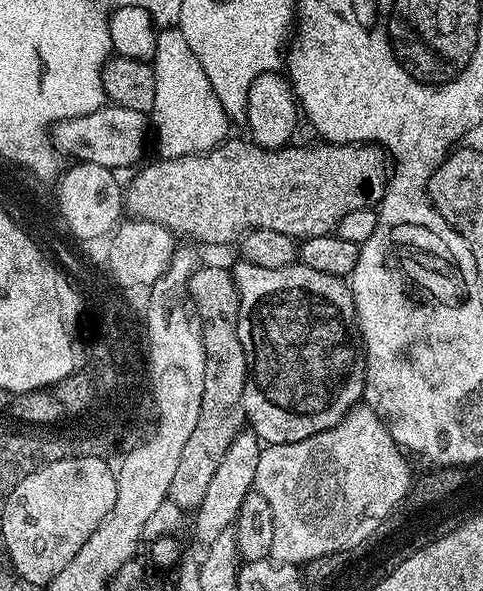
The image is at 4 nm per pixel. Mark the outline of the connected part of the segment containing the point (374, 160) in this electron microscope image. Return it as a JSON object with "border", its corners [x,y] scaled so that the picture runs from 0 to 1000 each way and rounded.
{"border":[[[470,235],[431,259],[319,269],[313,279],[296,277],[257,313],[253,343],[271,369],[331,377],[362,398],[379,394],[427,415],[491,409],[516,387],[580,391],[611,404],[671,401],[698,389],[712,364],[781,349],[799,328],[803,291],[785,247],[772,242],[656,244],[644,252],[542,252],[509,235]]]}

